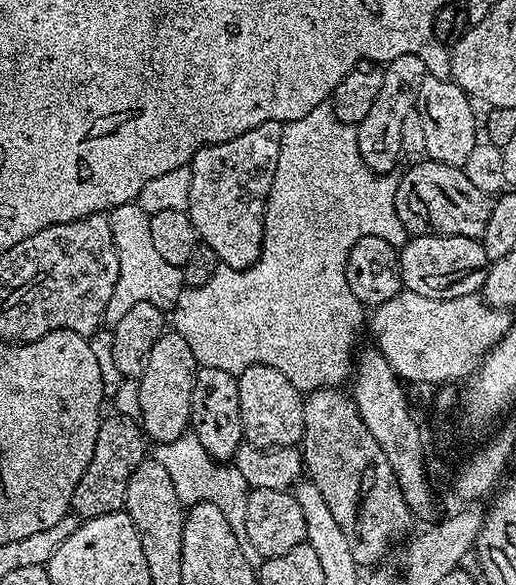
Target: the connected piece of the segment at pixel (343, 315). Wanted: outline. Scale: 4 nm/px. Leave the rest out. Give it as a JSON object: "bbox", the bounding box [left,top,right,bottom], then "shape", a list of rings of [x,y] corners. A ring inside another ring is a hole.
{"bbox":[173,103,408,394],"shape":[[[329,103],[316,106],[316,110],[304,114],[304,118],[287,120],[282,124],[280,158],[276,162],[276,174],[272,178],[272,186],[266,199],[264,238],[262,239],[260,258],[250,268],[219,266],[216,274],[212,274],[212,278],[208,278],[208,282],[204,282],[204,286],[199,288],[183,287],[180,298],[173,306],[173,331],[178,332],[180,338],[184,338],[184,342],[188,342],[188,347],[191,348],[198,365],[235,374],[243,372],[248,366],[256,366],[257,364],[272,366],[276,370],[280,370],[280,374],[284,374],[284,378],[288,378],[288,382],[292,382],[292,386],[296,386],[296,390],[303,394],[315,392],[317,388],[342,386],[345,385],[345,380],[347,383],[351,379],[352,369],[356,364],[354,335],[357,334],[358,327],[361,324],[363,327],[364,316],[362,320],[362,312],[364,312],[364,306],[360,302],[360,298],[356,298],[356,294],[352,294],[352,286],[348,286],[348,278],[346,277],[348,254],[352,250],[352,246],[356,246],[356,242],[360,242],[360,238],[379,236],[384,238],[384,242],[392,242],[392,246],[397,249],[401,249],[408,239],[406,228],[397,216],[393,195],[388,190],[386,193],[386,184],[382,180],[385,179],[379,178],[371,172],[370,167],[362,161],[360,146],[358,145],[357,127],[340,122],[340,118],[336,118],[333,107]]]}

